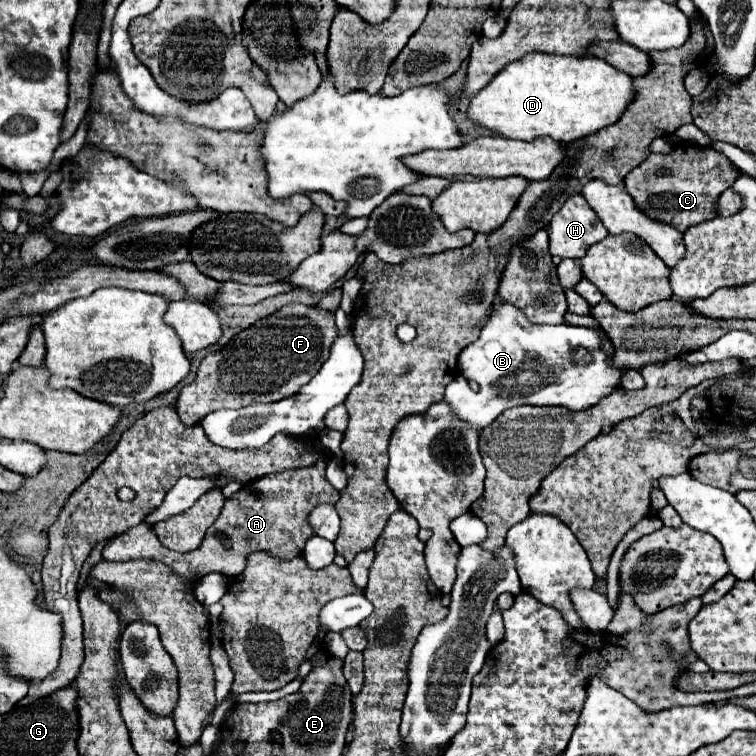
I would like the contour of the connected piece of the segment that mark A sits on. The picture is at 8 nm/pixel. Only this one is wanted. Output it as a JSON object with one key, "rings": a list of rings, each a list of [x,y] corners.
{"rings":[[[320,460],[314,466],[300,470],[284,470],[268,474],[260,480],[248,482],[232,498],[226,500],[220,518],[208,528],[204,542],[198,550],[180,554],[160,544],[156,532],[148,524],[138,524],[126,534],[116,536],[102,548],[102,558],[110,562],[128,562],[140,558],[154,558],[170,566],[174,572],[190,582],[200,582],[210,572],[238,576],[246,568],[246,558],[252,552],[266,552],[282,560],[292,560],[302,554],[308,538],[314,536],[308,516],[312,508],[324,502],[336,502],[340,492],[326,480],[326,462]]]}

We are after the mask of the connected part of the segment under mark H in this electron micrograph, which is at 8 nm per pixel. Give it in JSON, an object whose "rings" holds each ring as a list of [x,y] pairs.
{"rings":[[[572,196],[552,216],[548,226],[550,254],[558,258],[582,258],[588,248],[608,236],[602,220],[588,206],[584,196]]]}

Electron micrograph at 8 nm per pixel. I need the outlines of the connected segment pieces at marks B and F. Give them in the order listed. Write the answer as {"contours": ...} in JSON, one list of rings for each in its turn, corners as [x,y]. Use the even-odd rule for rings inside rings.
{"contours":[[[[498,304],[488,318],[488,324],[482,328],[480,338],[466,346],[458,360],[458,370],[466,380],[476,380],[480,390],[472,398],[462,398],[462,402],[452,400],[452,412],[466,420],[468,424],[482,430],[484,426],[492,424],[498,414],[506,408],[530,404],[530,406],[562,406],[570,412],[588,410],[590,406],[598,404],[604,396],[612,394],[620,388],[622,374],[626,368],[614,366],[612,356],[602,350],[602,336],[594,328],[580,328],[570,324],[550,326],[550,324],[532,324],[522,310],[512,308],[512,304]]],[[[306,304],[284,306],[276,314],[242,330],[234,340],[230,340],[226,350],[208,354],[202,360],[194,384],[184,386],[176,402],[180,420],[192,426],[212,410],[242,408],[254,402],[278,402],[296,394],[322,368],[336,336],[334,312]],[[234,376],[240,376],[242,388],[234,386]]]]}

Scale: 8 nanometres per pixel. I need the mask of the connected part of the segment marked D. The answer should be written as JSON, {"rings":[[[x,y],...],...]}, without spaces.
{"rings":[[[526,54],[524,58],[508,64],[502,72],[498,72],[488,86],[484,86],[470,102],[468,118],[476,124],[482,124],[490,130],[496,130],[500,136],[516,138],[532,142],[540,136],[550,136],[558,142],[572,142],[582,136],[590,136],[624,114],[628,104],[634,100],[634,84],[632,76],[616,70],[608,62],[596,56],[560,56],[560,54]]]}

